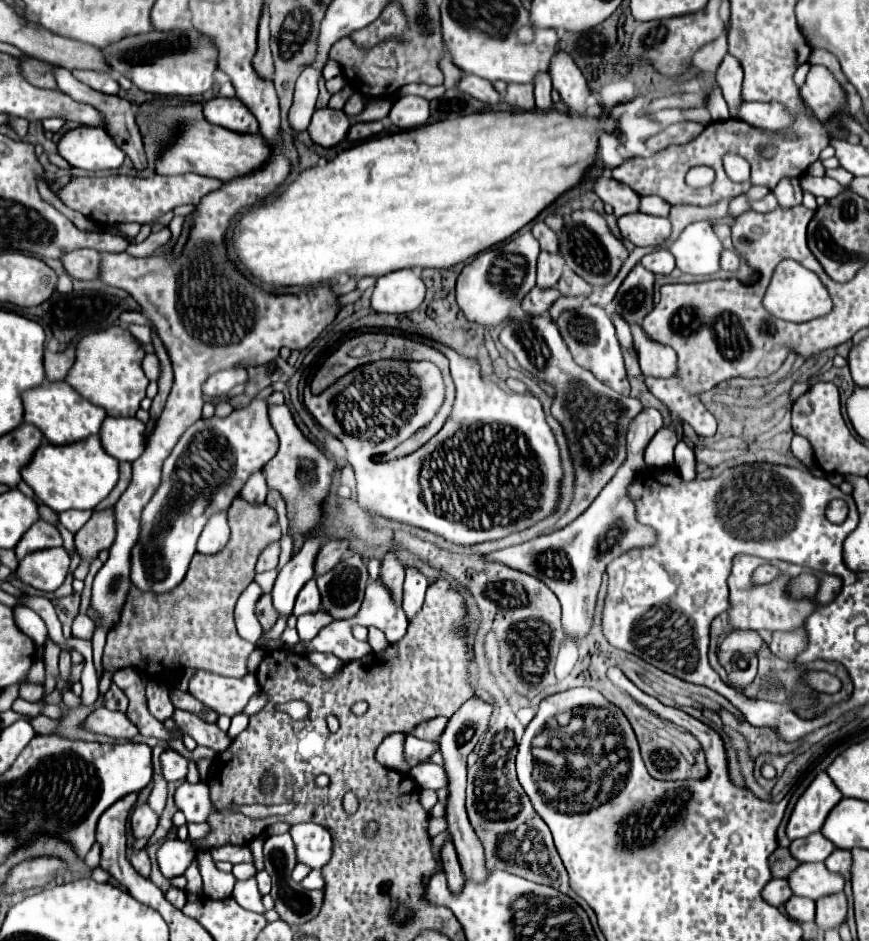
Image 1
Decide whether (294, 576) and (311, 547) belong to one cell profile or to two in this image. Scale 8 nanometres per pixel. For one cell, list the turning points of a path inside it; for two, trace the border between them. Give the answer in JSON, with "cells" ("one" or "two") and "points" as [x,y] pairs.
{"cells":"one","points":[[297,573]]}

